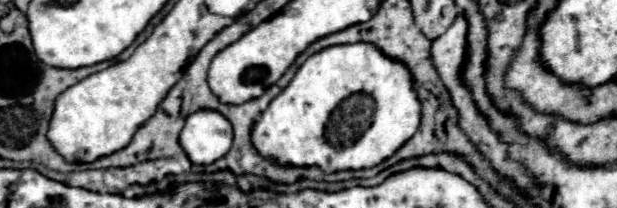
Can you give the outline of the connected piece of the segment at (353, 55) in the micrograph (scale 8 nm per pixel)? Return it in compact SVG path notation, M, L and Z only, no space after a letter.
M354 43L354 45L334 45L326 47L320 53L314 53L306 59L306 63L296 71L290 85L268 105L268 109L260 115L260 119L252 127L252 143L260 151L260 155L270 157L282 165L320 165L324 171L342 171L342 169L364 169L374 167L388 159L396 149L400 149L418 129L420 125L420 99L416 99L416 91L412 91L412 71L400 63L400 59L388 59L374 43Z

